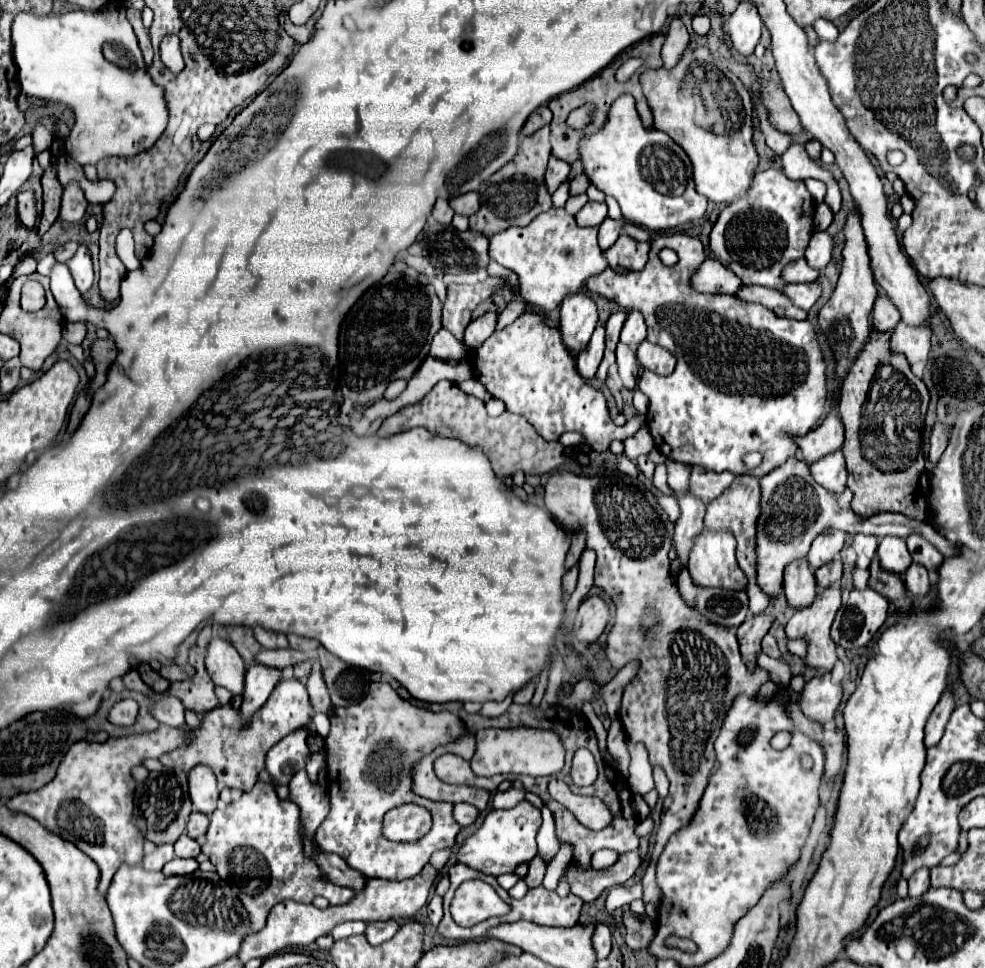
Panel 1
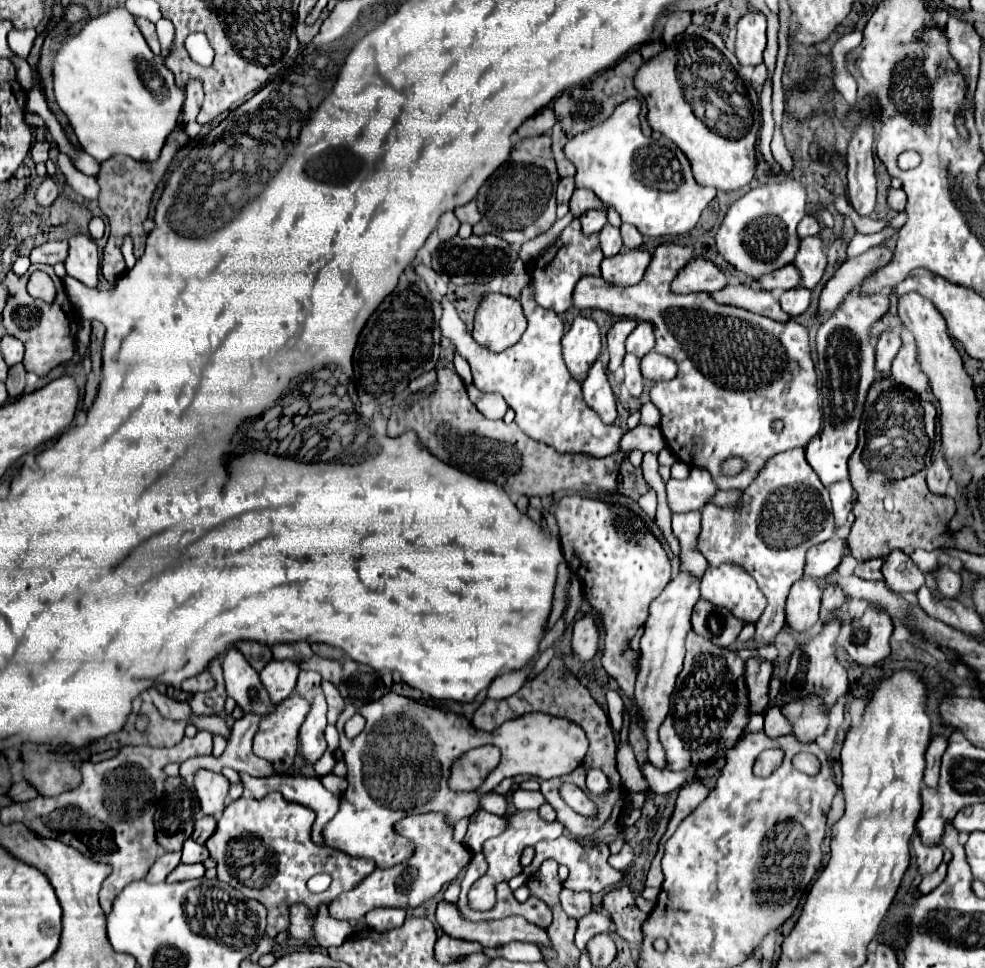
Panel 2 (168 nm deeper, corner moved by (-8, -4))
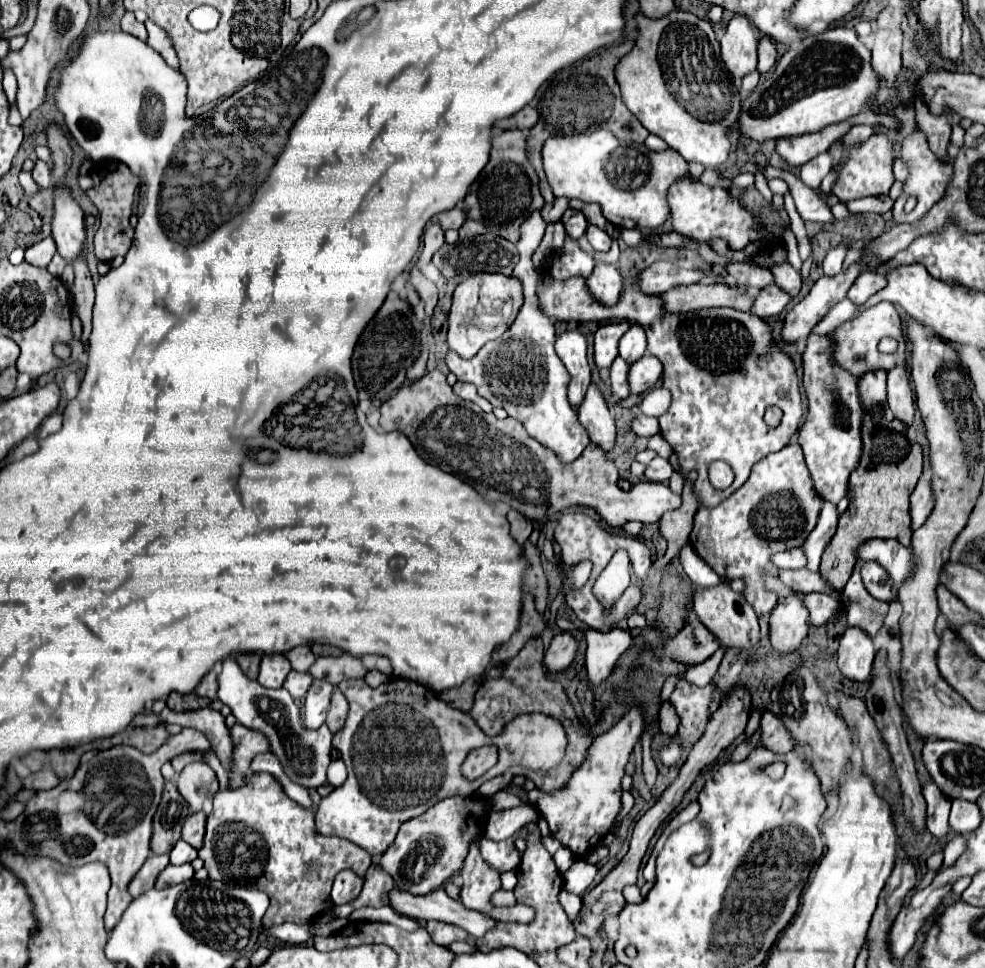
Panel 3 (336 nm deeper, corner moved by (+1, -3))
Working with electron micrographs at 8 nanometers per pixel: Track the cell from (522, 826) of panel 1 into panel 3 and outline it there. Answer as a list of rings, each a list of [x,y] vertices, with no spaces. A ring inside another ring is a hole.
[[[519,829],[513,837],[505,839],[505,841],[483,839],[481,841],[483,859],[499,873],[509,871],[509,869],[517,869],[517,865],[519,865],[519,851],[515,849],[513,841],[515,839],[527,839],[527,837],[529,837],[529,831],[527,829]]]

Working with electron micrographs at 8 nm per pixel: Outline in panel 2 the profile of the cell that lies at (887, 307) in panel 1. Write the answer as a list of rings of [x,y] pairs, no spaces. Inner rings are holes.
[[[886,332],[876,344],[876,370],[878,378],[888,378],[890,376],[890,366],[894,356],[900,350],[900,334],[898,332]]]

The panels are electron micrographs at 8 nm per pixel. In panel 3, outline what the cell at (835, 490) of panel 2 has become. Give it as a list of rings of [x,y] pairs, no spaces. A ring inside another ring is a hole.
[[[823,501],[823,507],[821,507],[821,515],[819,515],[819,521],[815,525],[815,529],[809,533],[807,541],[805,541],[805,553],[807,553],[807,569],[811,571],[817,571],[819,569],[819,561],[821,561],[821,555],[827,547],[827,543],[831,541],[833,533],[835,533],[835,527],[837,527],[837,519],[839,519],[839,513],[835,509],[835,505],[831,501]]]

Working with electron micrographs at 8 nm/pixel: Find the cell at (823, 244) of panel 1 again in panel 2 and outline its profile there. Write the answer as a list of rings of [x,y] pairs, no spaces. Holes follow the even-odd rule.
[[[816,236],[802,238],[794,266],[800,270],[800,286],[812,290],[820,282],[826,268],[826,252],[822,240]]]

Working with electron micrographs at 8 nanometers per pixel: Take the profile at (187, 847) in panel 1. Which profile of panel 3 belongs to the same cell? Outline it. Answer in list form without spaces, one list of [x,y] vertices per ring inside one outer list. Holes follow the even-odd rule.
[[[183,839],[175,843],[173,851],[171,851],[171,865],[183,865],[183,863],[191,863],[193,859],[197,859],[197,851],[185,843]]]

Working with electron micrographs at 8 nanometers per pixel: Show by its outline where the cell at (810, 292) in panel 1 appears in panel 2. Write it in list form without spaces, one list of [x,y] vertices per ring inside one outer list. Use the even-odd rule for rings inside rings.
[[[802,286],[800,288],[792,288],[792,290],[786,290],[780,296],[780,306],[790,316],[802,314],[808,308],[808,304],[810,304],[810,290],[806,290]]]

